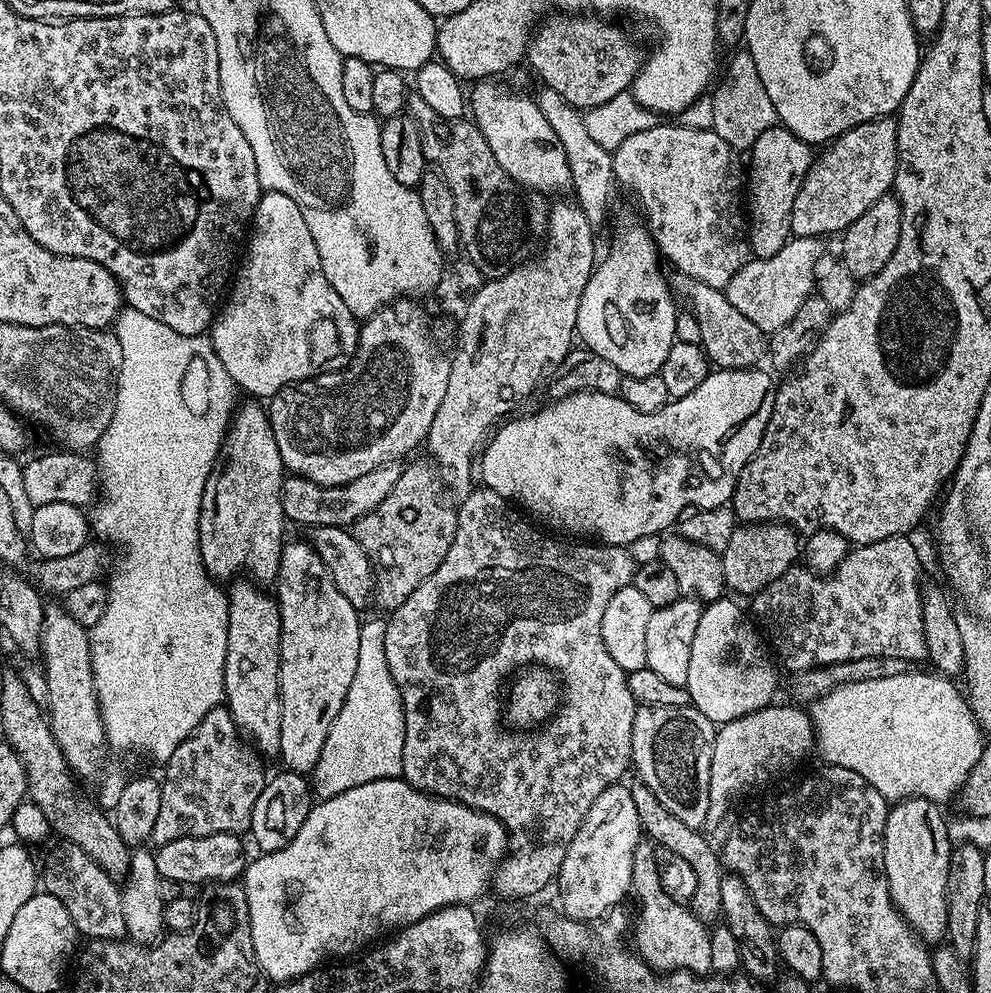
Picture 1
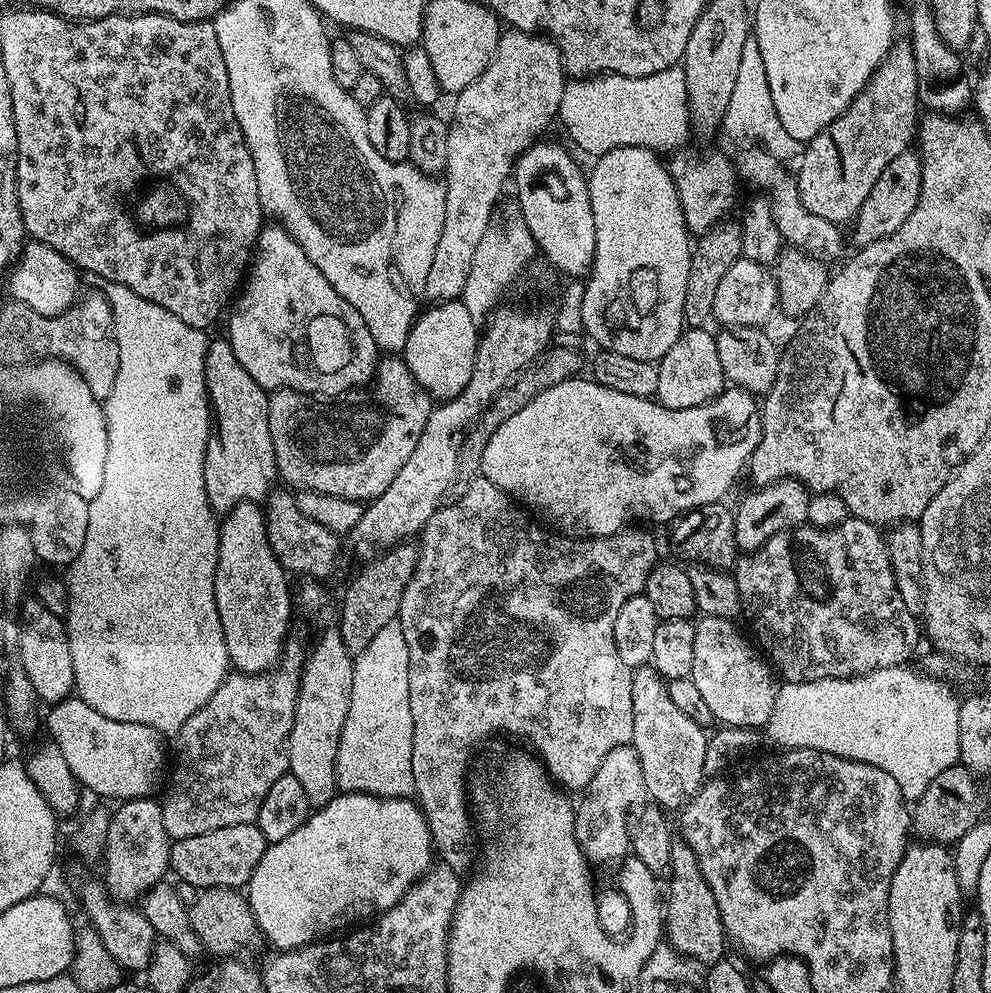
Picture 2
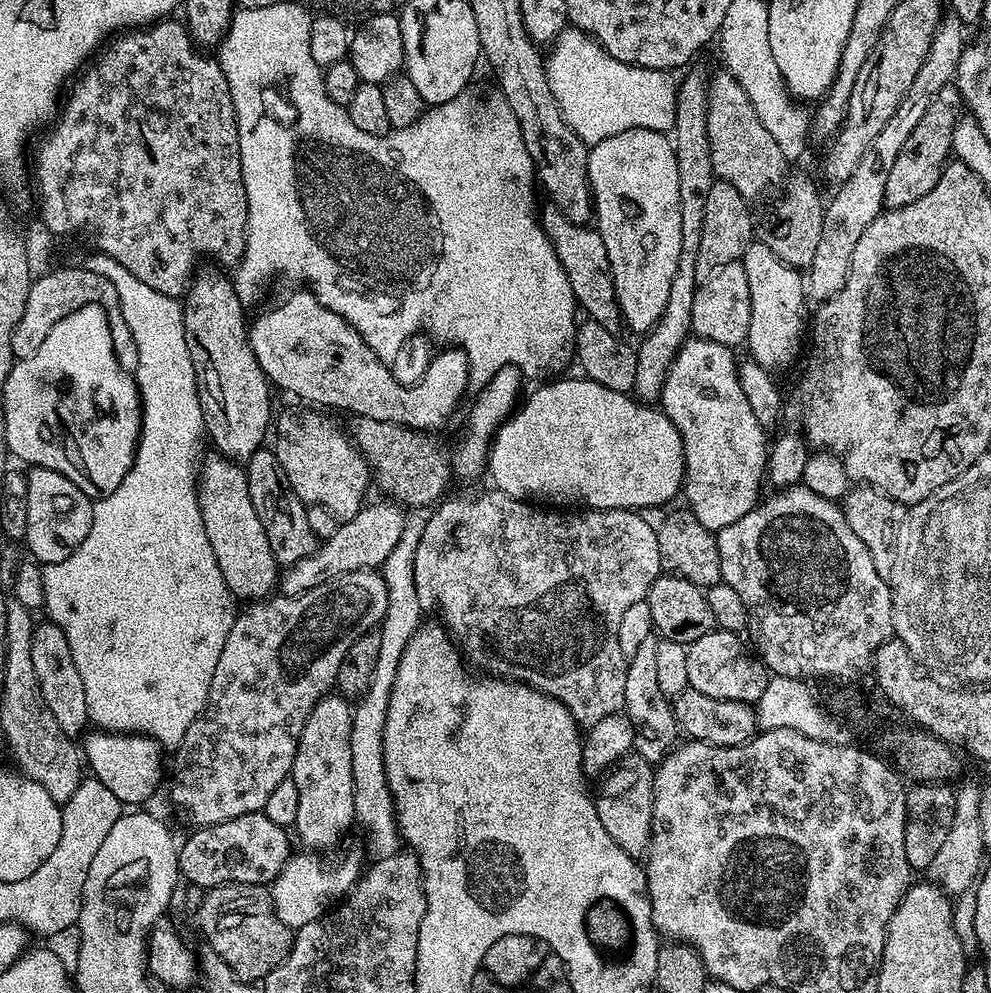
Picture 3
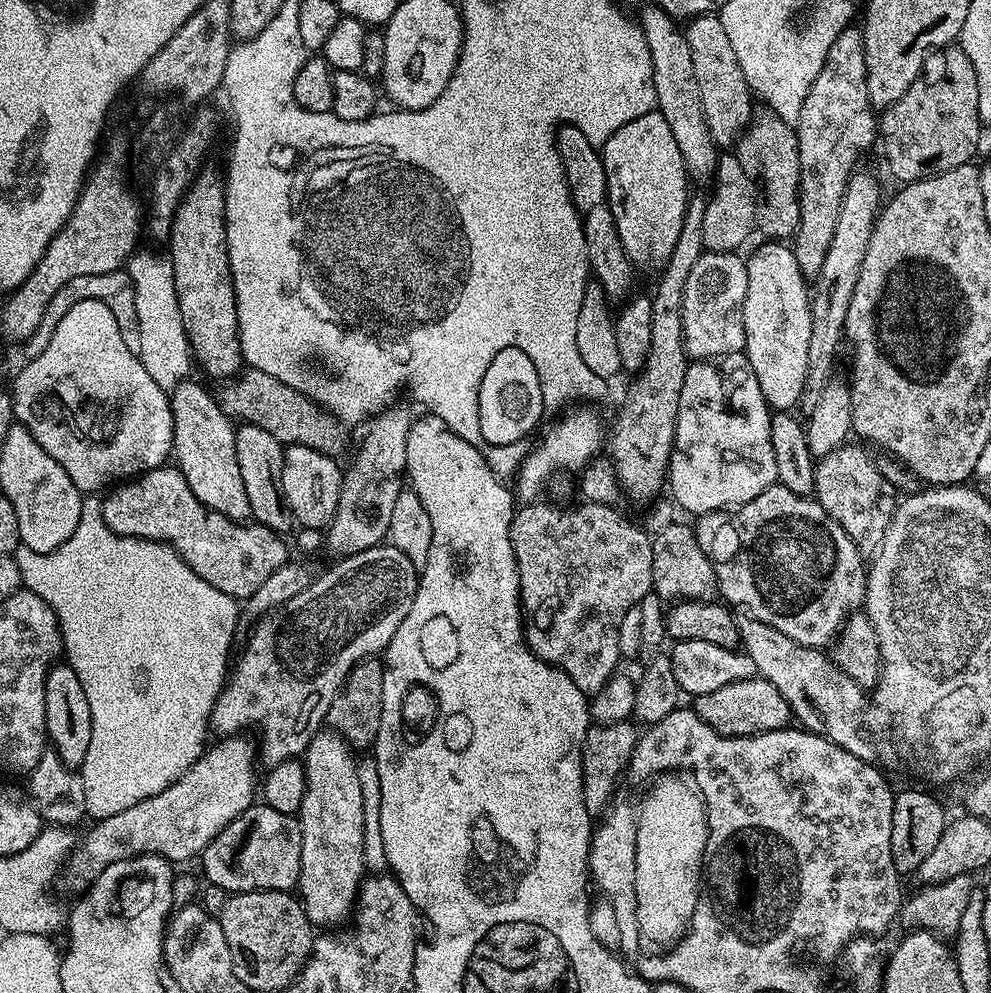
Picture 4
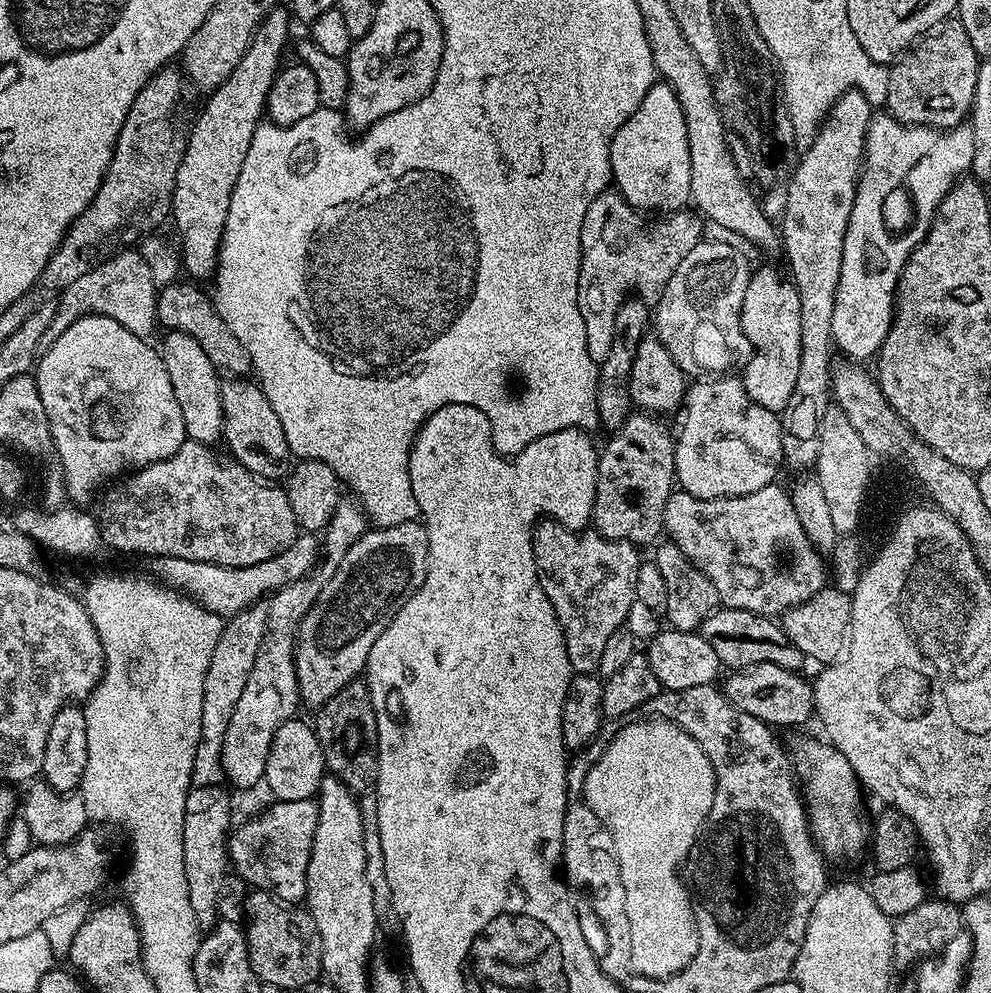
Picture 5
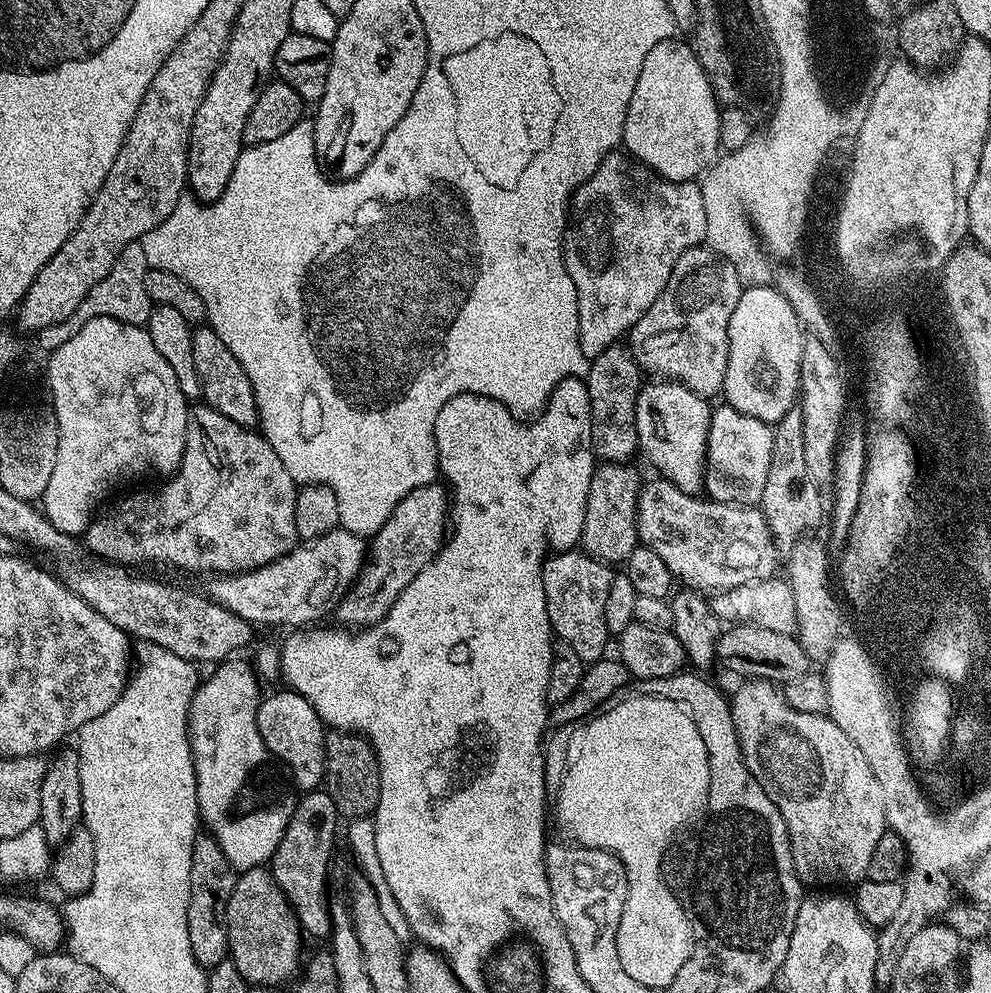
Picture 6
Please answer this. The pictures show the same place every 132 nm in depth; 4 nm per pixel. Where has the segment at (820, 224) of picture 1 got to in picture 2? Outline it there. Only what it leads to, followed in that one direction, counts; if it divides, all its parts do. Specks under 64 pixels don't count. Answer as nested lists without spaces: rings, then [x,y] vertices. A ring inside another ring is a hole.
[[[907,42],[893,43],[892,48],[886,54],[886,58],[881,62],[880,68],[874,70],[874,74],[870,78],[868,85],[859,92],[854,100],[850,102],[850,106],[838,118],[834,118],[834,122],[826,127],[814,139],[810,140],[801,153],[798,165],[800,164],[799,172],[796,172],[796,184],[800,194],[800,200],[804,204],[804,208],[814,216],[820,216],[828,221],[837,224],[849,223],[855,219],[858,209],[861,208],[862,202],[866,200],[866,195],[870,194],[870,190],[874,188],[874,183],[878,180],[878,175],[882,174],[886,166],[890,164],[898,156],[898,154],[907,151],[911,144],[915,141],[918,134],[918,113],[921,111],[922,105],[918,98],[918,74],[914,70],[914,54],[912,53],[912,45]]]

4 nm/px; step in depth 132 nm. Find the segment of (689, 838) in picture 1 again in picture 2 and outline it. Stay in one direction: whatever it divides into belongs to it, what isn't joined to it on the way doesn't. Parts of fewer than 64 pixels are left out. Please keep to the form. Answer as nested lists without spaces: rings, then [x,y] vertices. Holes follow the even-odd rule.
[[[673,839],[670,850],[672,871],[666,884],[666,903],[664,904],[664,932],[667,943],[671,944],[684,956],[705,966],[711,966],[725,959],[724,944],[726,937],[722,918],[718,914],[718,904],[714,902],[714,894],[702,878],[702,870],[683,839]]]

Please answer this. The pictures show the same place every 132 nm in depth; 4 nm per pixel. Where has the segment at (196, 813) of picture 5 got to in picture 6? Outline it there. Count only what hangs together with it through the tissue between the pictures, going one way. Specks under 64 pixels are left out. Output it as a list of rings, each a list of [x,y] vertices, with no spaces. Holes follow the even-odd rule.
[[[211,834],[197,835],[192,847],[190,862],[190,898],[186,910],[187,929],[190,934],[190,950],[201,968],[211,970],[223,960],[229,959],[228,954],[228,903],[230,894],[236,885],[238,872],[222,854],[222,846]]]

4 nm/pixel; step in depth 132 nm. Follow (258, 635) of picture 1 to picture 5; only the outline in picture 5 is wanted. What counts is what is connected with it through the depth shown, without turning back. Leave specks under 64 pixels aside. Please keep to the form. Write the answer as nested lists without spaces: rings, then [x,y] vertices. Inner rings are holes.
[[[171,330],[163,333],[164,341],[158,344],[162,362],[166,366],[166,374],[170,378],[170,386],[174,389],[174,398],[178,398],[178,406],[182,410],[184,434],[189,440],[197,440],[200,444],[215,445],[224,431],[224,415],[222,414],[221,373],[206,358],[202,346],[190,338],[190,334],[182,334]]]

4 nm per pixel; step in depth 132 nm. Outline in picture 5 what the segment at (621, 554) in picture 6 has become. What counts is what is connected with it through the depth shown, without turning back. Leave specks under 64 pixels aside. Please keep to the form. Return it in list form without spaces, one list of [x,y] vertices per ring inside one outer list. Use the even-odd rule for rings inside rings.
[[[633,414],[621,428],[615,429],[605,448],[601,447],[596,462],[596,497],[592,507],[591,527],[611,540],[637,546],[655,545],[664,532],[664,511],[676,480],[676,442],[674,432],[656,414]]]

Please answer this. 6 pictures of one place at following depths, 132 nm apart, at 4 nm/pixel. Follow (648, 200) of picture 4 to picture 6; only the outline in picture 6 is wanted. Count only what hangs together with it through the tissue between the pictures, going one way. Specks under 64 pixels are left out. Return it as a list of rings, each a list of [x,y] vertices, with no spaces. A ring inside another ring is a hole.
[[[680,38],[658,42],[658,46],[646,54],[642,74],[638,74],[634,95],[630,97],[623,151],[651,172],[657,172],[663,180],[696,180],[721,151],[721,111],[708,75],[696,57],[695,47],[691,43],[683,44]]]

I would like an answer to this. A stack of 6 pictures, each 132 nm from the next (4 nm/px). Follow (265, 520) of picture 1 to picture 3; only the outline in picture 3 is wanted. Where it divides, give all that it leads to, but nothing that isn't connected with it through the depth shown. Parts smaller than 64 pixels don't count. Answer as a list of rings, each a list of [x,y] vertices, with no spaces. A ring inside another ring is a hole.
[[[204,266],[197,271],[193,281],[188,286],[188,291],[182,300],[182,307],[184,309],[184,329],[186,330],[186,346],[190,350],[190,358],[194,362],[194,374],[196,375],[196,385],[200,391],[200,405],[204,411],[204,427],[206,429],[207,439],[212,439],[212,444],[219,455],[237,462],[246,462],[255,452],[261,451],[262,445],[260,444],[264,440],[264,435],[269,435],[270,425],[274,420],[274,411],[272,412],[272,400],[268,397],[268,391],[270,391],[270,385],[268,383],[268,376],[262,370],[262,366],[258,366],[258,358],[254,358],[254,350],[250,346],[248,341],[249,323],[244,322],[244,308],[246,308],[245,301],[238,298],[236,293],[235,283],[231,279],[228,280],[223,276],[225,273],[216,266]]]

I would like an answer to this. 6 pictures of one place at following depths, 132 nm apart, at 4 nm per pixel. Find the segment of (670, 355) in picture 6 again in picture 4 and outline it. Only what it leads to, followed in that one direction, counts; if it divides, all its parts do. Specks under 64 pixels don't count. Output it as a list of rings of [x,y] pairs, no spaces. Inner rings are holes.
[[[703,252],[694,262],[690,275],[686,277],[686,290],[682,294],[682,330],[684,331],[684,348],[693,361],[715,361],[722,356],[735,352],[744,352],[746,330],[744,329],[744,299],[748,265],[745,257],[733,252]]]

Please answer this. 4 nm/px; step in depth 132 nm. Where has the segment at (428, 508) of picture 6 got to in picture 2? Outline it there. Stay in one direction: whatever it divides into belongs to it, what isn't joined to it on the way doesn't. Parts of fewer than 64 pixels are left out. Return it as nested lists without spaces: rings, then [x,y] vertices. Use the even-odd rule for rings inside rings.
[[[295,638],[289,639],[284,646],[284,654],[280,663],[271,672],[238,672],[229,671],[227,678],[214,690],[214,698],[202,706],[181,726],[176,740],[176,754],[174,750],[174,763],[170,768],[170,779],[166,784],[168,793],[162,796],[162,822],[166,822],[166,834],[173,840],[182,838],[194,838],[198,834],[210,834],[210,830],[222,830],[226,826],[242,826],[243,824],[256,824],[262,802],[266,802],[266,794],[270,794],[270,786],[278,782],[278,778],[289,775],[288,770],[288,739],[290,738],[290,726],[294,726],[294,710],[298,702],[298,690],[300,689],[300,671],[304,668],[306,648],[303,648]]]

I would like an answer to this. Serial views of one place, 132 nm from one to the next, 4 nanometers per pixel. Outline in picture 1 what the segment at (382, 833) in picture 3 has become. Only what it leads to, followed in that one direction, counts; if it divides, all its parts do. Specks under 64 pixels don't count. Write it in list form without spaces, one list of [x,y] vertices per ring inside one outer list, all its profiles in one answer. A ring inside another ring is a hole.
[[[384,618],[365,619],[361,623],[358,638],[358,670],[350,681],[350,690],[346,690],[346,702],[342,710],[338,710],[338,718],[334,718],[334,726],[330,726],[326,746],[322,748],[322,754],[310,773],[310,787],[320,800],[329,800],[338,794],[346,794],[346,790],[354,790],[354,786],[362,786],[366,782],[394,780],[404,775],[402,742],[406,738],[406,722],[400,691],[394,682],[394,674],[390,674],[390,662],[386,662],[387,625],[387,619]]]

